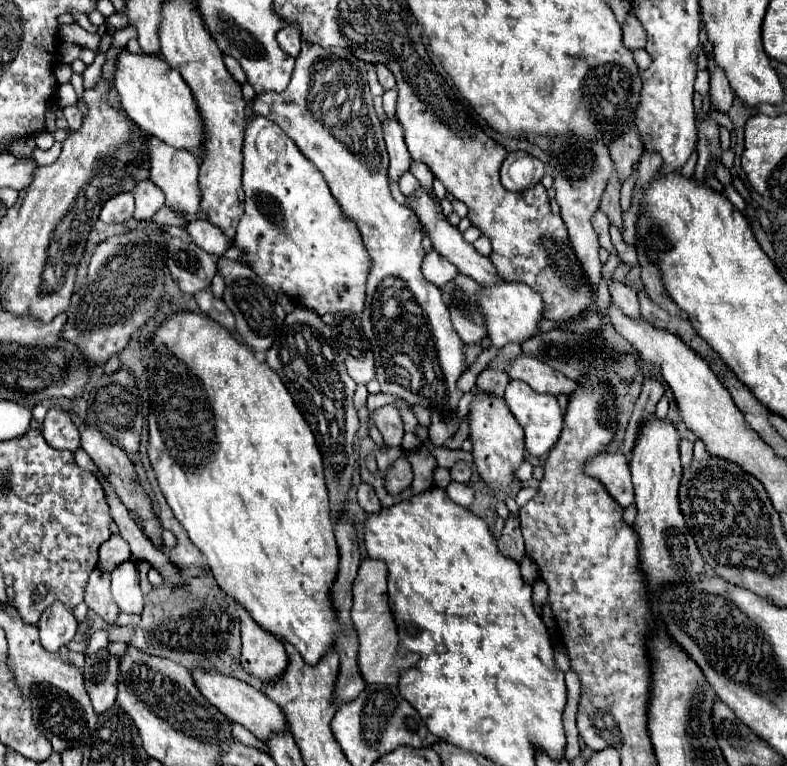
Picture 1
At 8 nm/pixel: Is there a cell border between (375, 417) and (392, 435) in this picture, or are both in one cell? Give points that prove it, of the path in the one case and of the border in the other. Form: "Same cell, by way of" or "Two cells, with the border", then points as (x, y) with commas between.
Same cell, by way of (382, 428)

